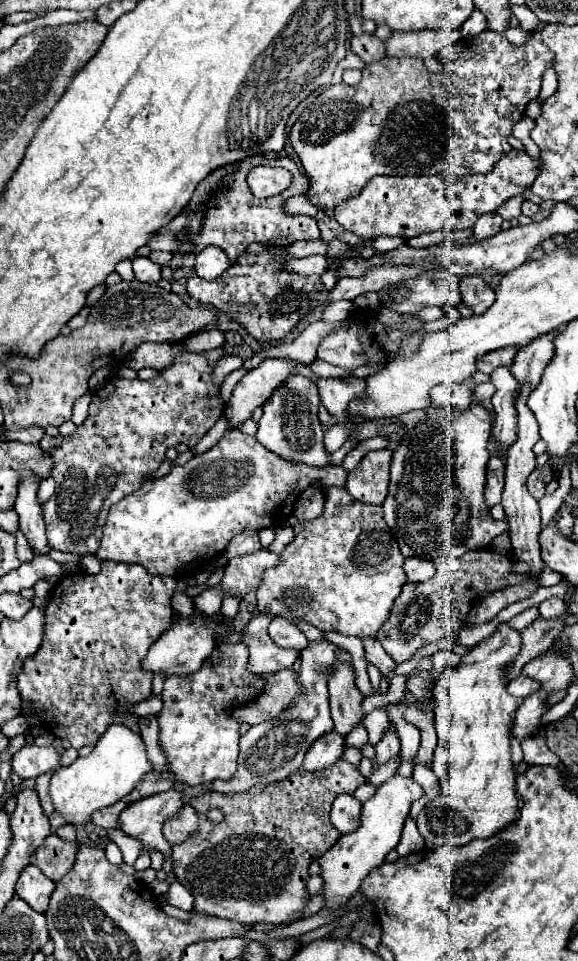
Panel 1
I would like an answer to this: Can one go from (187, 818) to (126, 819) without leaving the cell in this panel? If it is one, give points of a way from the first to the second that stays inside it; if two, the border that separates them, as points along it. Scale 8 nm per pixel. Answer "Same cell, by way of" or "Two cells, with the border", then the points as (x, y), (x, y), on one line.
Two cells, with the border (172, 847), (164, 837), (163, 826), (165, 822), (175, 818), (186, 803)

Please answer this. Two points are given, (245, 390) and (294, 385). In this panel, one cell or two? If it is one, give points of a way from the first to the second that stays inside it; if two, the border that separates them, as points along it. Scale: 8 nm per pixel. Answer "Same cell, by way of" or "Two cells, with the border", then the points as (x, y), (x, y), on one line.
Two cells, with the border (263, 407), (263, 404), (271, 397), (271, 394), (289, 376), (298, 374)

